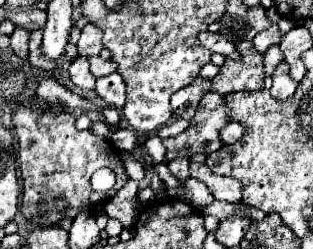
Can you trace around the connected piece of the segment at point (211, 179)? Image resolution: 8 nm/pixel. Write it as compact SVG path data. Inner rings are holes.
M192 162L190 164L190 176L202 180L212 196L216 200L226 200L226 202L238 202L242 198L242 184L240 180L232 176L218 176L206 168L202 162Z

